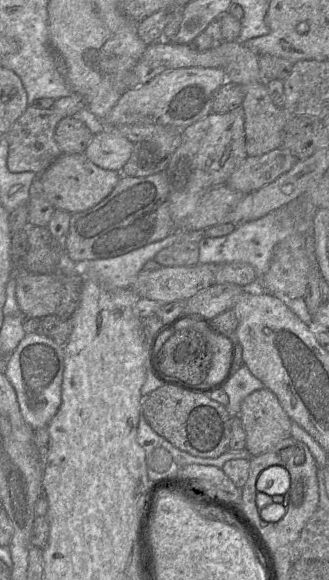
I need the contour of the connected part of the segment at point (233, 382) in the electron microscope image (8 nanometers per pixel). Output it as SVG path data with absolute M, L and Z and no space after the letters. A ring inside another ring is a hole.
M242 365L224 387L229 398L226 406L231 417L239 416L243 400L252 392L265 388L264 384L257 379L246 365Z

